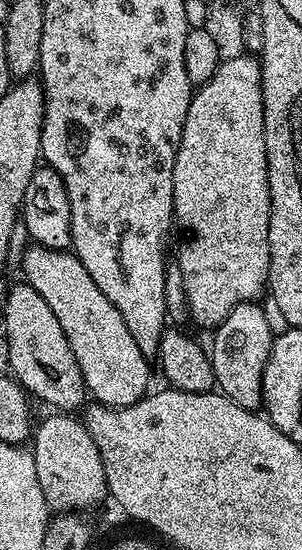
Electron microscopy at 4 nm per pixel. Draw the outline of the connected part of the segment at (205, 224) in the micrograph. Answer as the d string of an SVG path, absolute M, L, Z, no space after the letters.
M244 52L222 61L211 80L200 83L193 91L179 152L175 156L173 213L176 229L181 229L181 247L177 250L175 264L183 272L189 317L201 326L216 328L231 308L244 302L257 302L269 285L271 192L263 128L261 64L252 53Z

